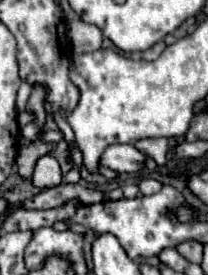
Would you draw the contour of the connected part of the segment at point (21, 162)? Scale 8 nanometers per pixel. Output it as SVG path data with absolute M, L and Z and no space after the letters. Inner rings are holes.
M40 138L34 142L34 144L28 144L28 146L22 146L20 152L18 152L18 166L20 166L20 176L22 178L30 178L32 172L34 172L34 164L38 160L38 156L50 152L50 146L54 144L44 144Z

